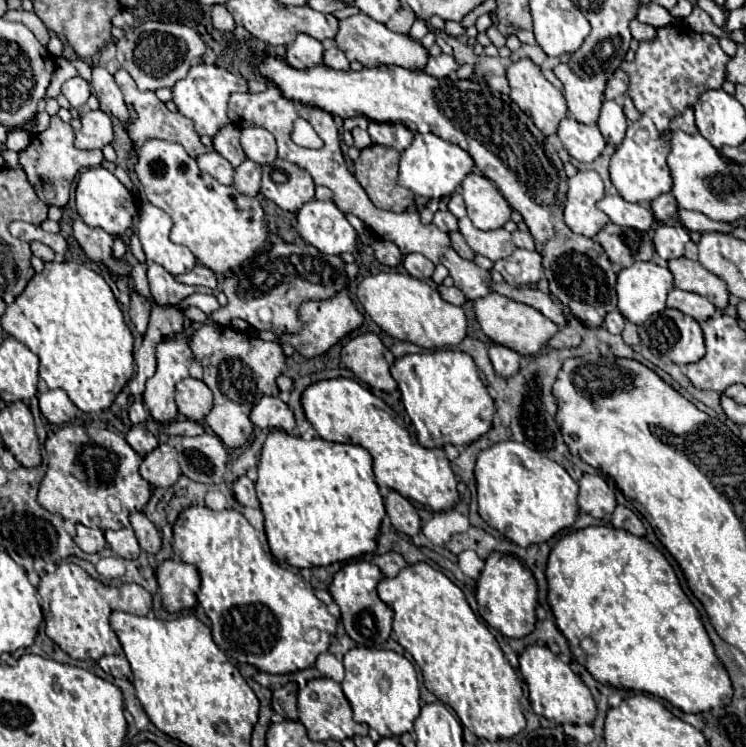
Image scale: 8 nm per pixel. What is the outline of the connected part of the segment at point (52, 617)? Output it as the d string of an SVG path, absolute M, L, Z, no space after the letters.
M63 562L55 572L43 574L37 586L40 596L45 632L61 650L77 660L99 660L105 654L121 654L115 632L109 626L111 602L107 602L107 586L93 580L83 568Z

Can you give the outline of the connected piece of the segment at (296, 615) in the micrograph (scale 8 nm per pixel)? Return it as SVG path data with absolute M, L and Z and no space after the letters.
M189 506L173 524L173 554L175 558L193 564L199 570L199 604L211 620L215 644L229 658L247 662L261 672L289 674L313 666L317 656L329 648L329 638L337 632L337 620L327 612L327 606L313 594L299 574L281 568L265 552L257 530L241 512L217 512L205 506Z

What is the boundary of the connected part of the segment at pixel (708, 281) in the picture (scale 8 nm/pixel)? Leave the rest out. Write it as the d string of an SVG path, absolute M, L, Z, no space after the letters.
M675 258L667 262L667 268L671 270L677 288L705 296L717 308L725 308L729 304L729 292L725 282L705 270L699 262L693 262L689 258Z

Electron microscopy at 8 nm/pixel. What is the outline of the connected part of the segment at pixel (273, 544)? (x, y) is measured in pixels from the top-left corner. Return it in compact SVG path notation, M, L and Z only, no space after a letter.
M271 430L261 448L255 490L265 514L265 534L273 558L295 568L311 568L373 552L377 546L375 536L385 516L385 506L371 466L371 454L361 446L327 442L323 438L303 440L301 436L291 436L285 430Z

